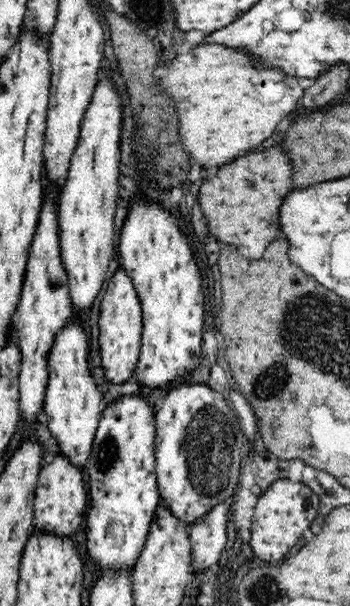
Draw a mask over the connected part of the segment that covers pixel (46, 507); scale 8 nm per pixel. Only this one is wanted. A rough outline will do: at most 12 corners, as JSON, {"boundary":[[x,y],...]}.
{"boundary":[[42,466],[33,527],[69,538],[87,515],[86,474]]}

